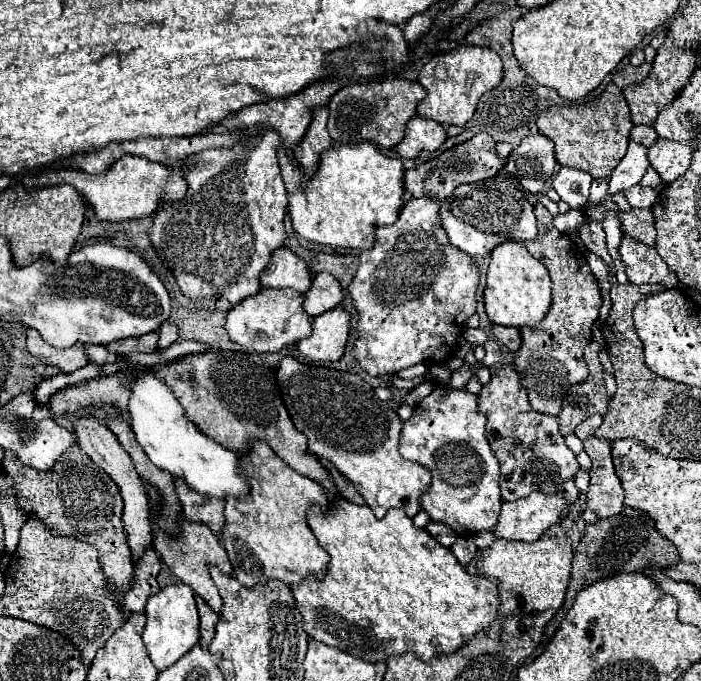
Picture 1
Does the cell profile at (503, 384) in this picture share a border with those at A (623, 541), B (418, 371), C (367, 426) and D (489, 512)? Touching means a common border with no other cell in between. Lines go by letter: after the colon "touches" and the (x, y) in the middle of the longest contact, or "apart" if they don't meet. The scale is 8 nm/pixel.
A: apart
B: apart
C: apart
D: touches (490, 446)

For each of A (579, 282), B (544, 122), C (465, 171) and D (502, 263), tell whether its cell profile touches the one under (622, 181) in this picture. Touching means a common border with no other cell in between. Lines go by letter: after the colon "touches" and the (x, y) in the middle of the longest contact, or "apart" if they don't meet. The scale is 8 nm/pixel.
A: apart
B: touches (621, 158)
C: apart
D: apart

